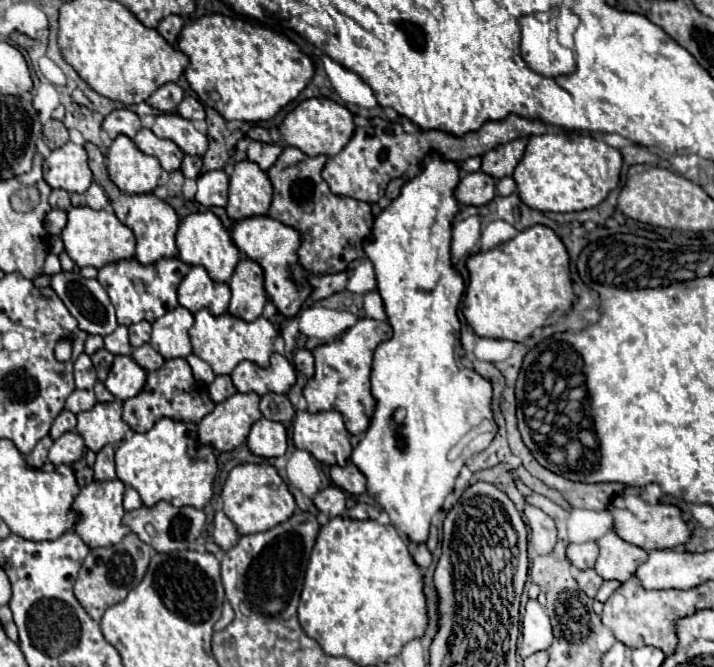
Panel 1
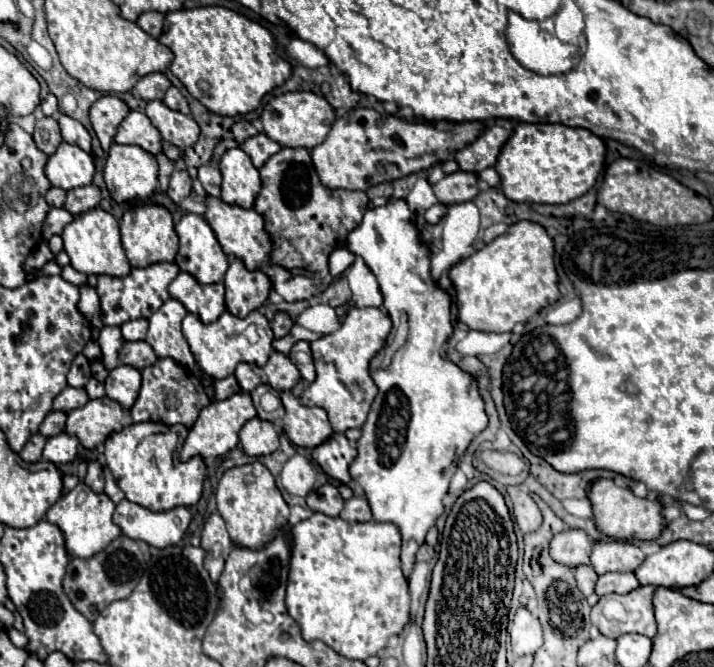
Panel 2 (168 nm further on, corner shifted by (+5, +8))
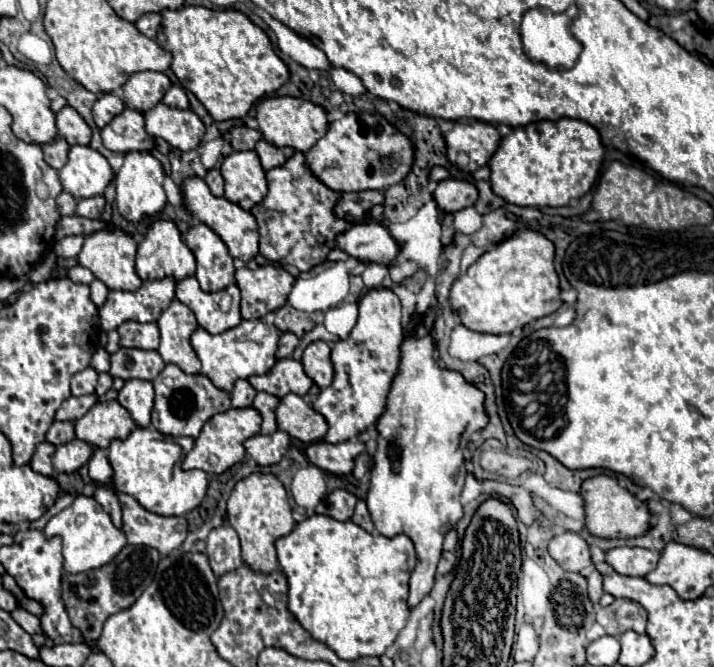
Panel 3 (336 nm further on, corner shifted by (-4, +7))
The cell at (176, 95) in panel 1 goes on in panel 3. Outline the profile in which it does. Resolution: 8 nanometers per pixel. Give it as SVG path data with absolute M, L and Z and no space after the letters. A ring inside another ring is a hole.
M157 71L135 73L121 87L123 103L135 111L145 113L161 101L163 93L169 87L171 87L171 81L165 73L157 73Z

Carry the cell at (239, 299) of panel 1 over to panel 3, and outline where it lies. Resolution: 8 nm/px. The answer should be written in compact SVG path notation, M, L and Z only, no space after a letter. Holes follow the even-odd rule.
M263 265L255 271L243 267L235 271L237 287L241 289L243 319L261 319L267 313L283 307L295 283L295 277L283 267Z

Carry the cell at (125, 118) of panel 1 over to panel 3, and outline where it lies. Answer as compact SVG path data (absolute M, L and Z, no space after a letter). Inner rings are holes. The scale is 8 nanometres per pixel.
M105 93L101 95L95 105L93 105L93 119L97 123L97 127L105 127L115 115L119 115L125 109L125 103L121 101L121 97L117 93Z

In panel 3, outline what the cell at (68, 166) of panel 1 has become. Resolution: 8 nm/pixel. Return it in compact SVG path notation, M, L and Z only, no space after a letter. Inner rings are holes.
M83 145L71 147L69 161L59 171L63 189L75 195L75 199L103 195L113 175L115 173L107 163L107 159L99 151Z

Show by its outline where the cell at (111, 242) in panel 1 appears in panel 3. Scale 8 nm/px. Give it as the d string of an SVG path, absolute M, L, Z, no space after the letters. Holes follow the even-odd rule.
M115 229L115 231L97 231L97 233L91 233L91 235L85 237L83 249L79 253L79 265L89 269L95 275L95 279L103 281L109 289L137 291L143 281L137 279L135 251L137 251L135 239L125 235L121 229Z

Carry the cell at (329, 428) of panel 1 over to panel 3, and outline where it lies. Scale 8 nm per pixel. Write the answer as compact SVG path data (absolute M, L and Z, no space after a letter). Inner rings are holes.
M289 393L279 401L275 415L277 427L303 443L319 441L327 433L325 419L295 393Z

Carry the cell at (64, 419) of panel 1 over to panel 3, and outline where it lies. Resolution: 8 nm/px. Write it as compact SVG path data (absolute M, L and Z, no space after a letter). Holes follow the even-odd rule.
M55 421L47 431L47 441L53 445L63 445L73 439L75 439L75 431L69 421Z

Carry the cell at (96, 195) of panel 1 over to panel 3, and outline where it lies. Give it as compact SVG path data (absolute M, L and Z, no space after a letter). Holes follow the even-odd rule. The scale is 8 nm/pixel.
M89 197L89 199L79 199L77 201L77 215L79 217L87 217L87 219L99 219L105 207L105 197Z

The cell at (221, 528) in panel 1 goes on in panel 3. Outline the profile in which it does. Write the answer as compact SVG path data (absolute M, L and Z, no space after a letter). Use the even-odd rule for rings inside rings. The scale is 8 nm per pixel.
M223 525L223 527L217 527L217 529L211 531L211 535L207 537L207 557L209 557L213 573L217 577L221 577L223 573L239 567L237 557L241 557L241 547L239 547L239 537L237 537L233 527ZM217 547L223 547L223 551L225 551L225 559L221 563L213 561L213 551Z

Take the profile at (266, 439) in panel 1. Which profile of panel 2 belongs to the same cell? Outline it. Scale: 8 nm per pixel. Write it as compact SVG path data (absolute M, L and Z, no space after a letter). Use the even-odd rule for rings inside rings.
M262 418L248 420L240 430L240 444L248 456L266 456L278 448L278 432L272 422Z

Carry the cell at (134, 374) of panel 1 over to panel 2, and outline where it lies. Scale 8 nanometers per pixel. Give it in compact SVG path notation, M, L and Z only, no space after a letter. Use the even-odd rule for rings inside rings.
M120 364L114 370L110 370L104 388L108 398L116 400L120 406L128 410L134 404L140 390L140 370L134 366Z

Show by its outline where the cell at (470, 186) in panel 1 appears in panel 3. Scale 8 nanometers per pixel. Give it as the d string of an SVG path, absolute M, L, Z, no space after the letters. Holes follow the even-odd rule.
M445 179L439 181L433 199L443 213L455 213L459 209L475 205L479 193L473 183L461 179Z

